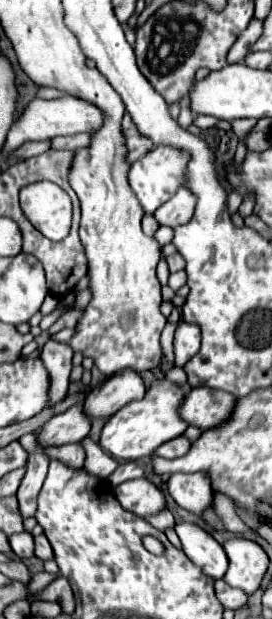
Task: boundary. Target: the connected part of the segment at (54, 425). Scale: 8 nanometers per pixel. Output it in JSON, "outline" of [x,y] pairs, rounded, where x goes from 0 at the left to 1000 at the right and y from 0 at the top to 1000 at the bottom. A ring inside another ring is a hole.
{"outline":[[[261,656],[254,662],[195,672],[151,695],[151,714],[165,721],[232,721],[290,714],[335,695],[335,675],[305,669],[305,659]]]}

